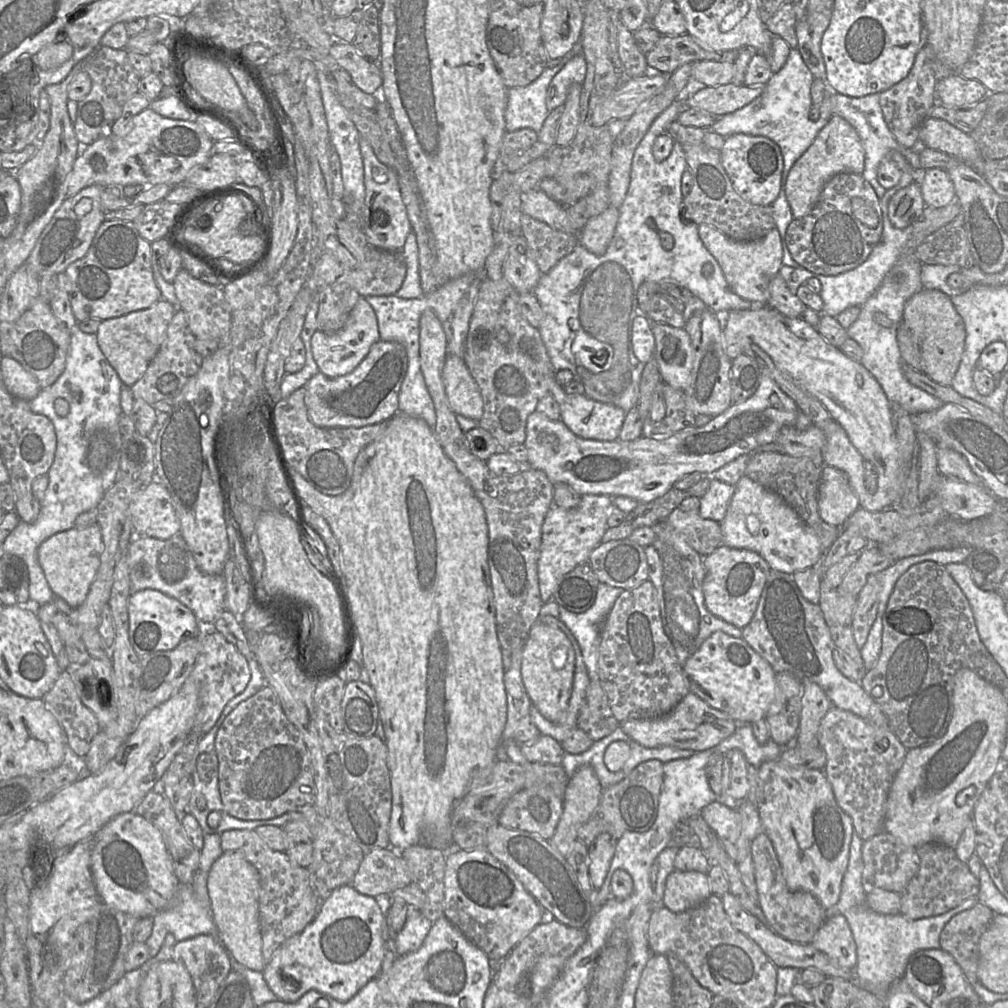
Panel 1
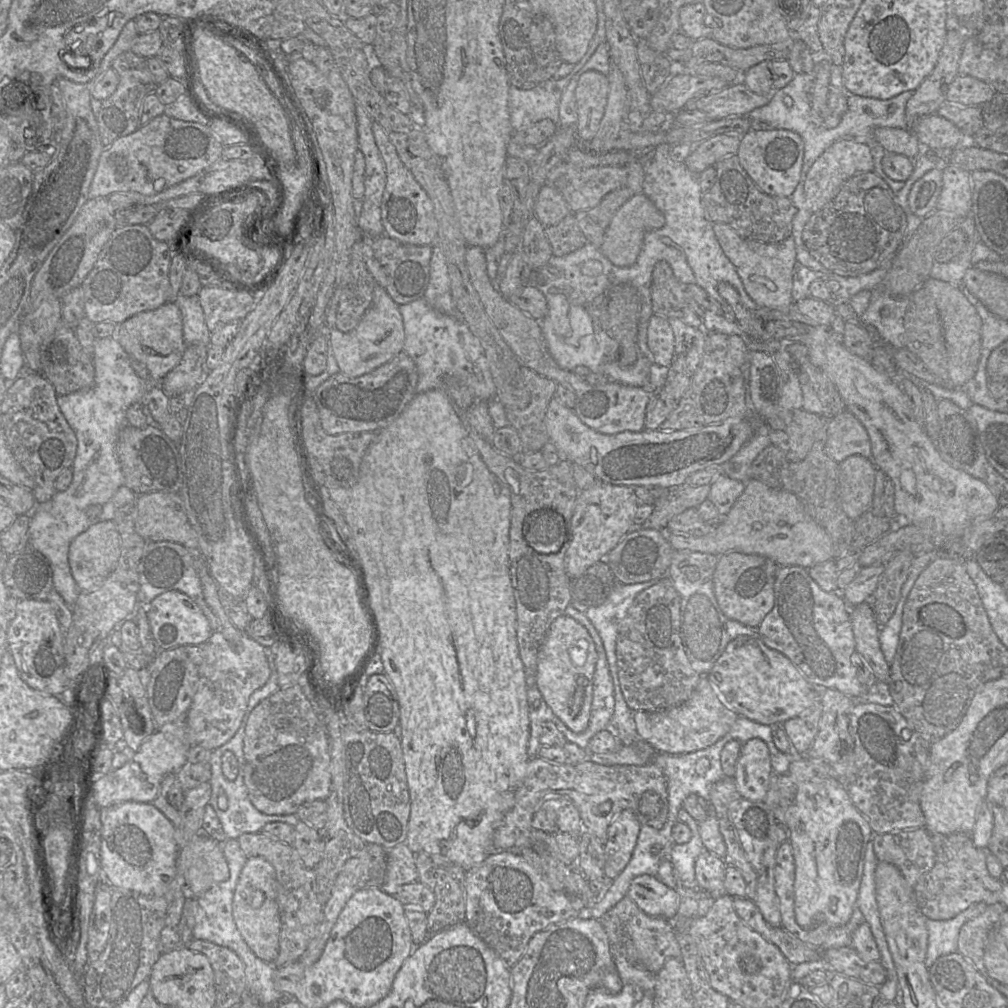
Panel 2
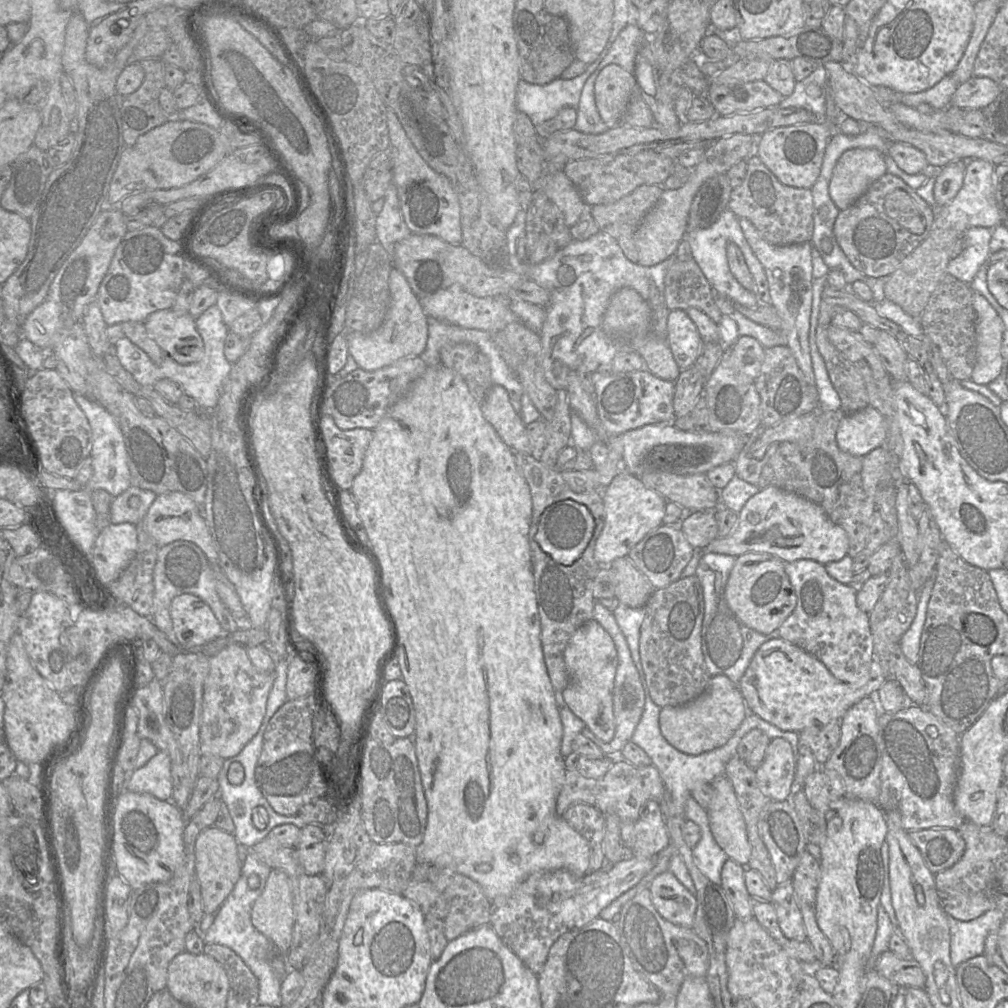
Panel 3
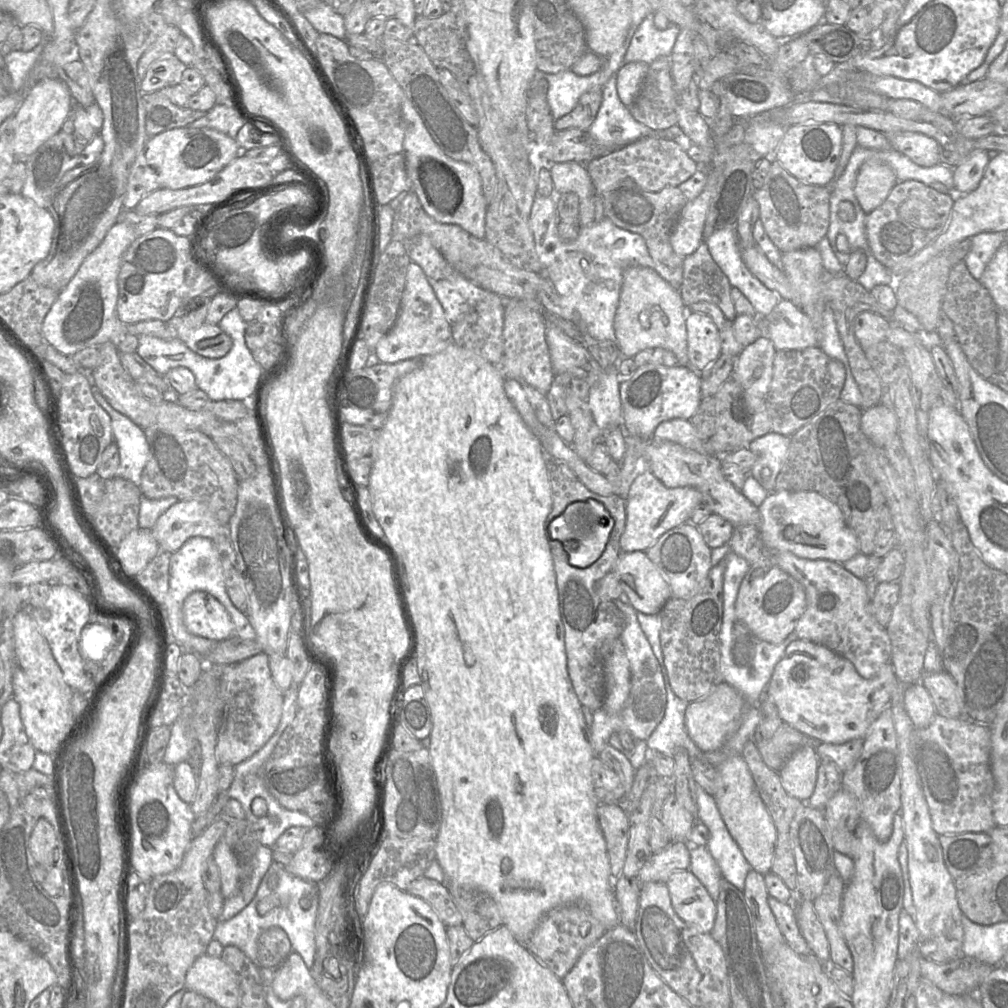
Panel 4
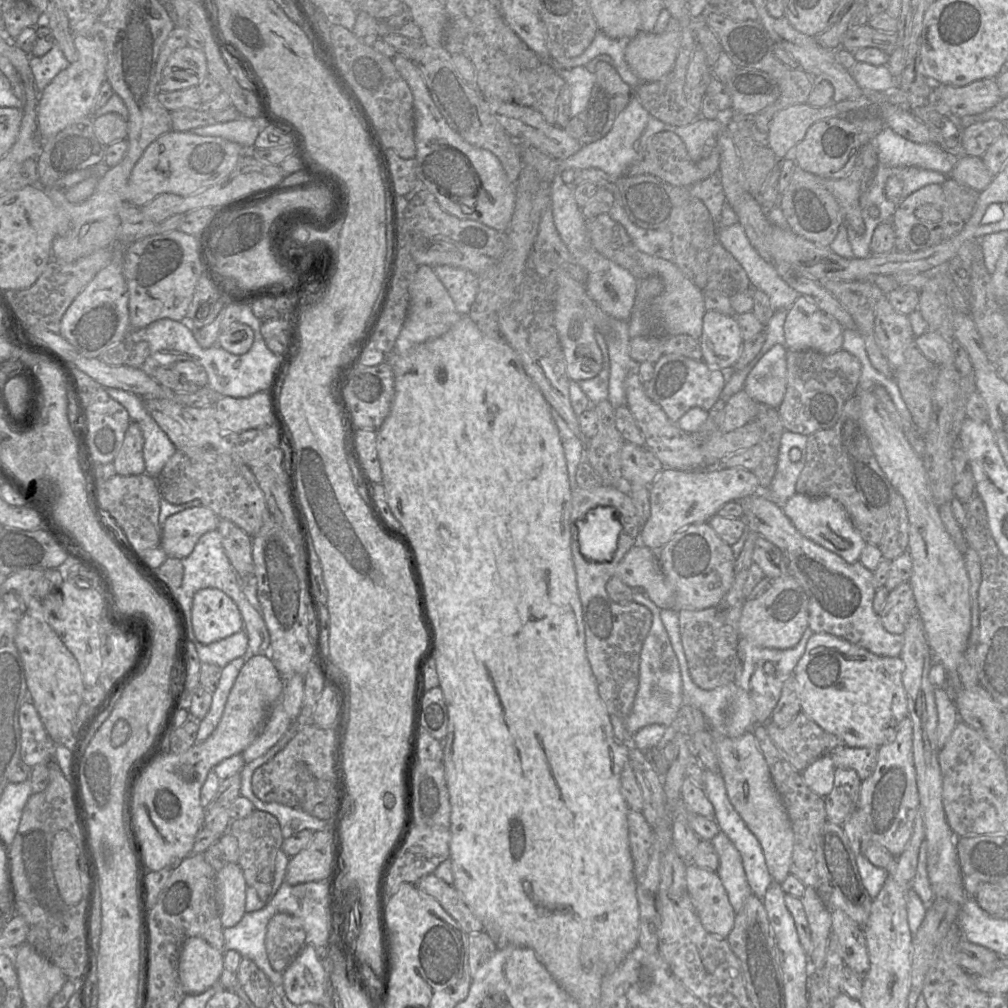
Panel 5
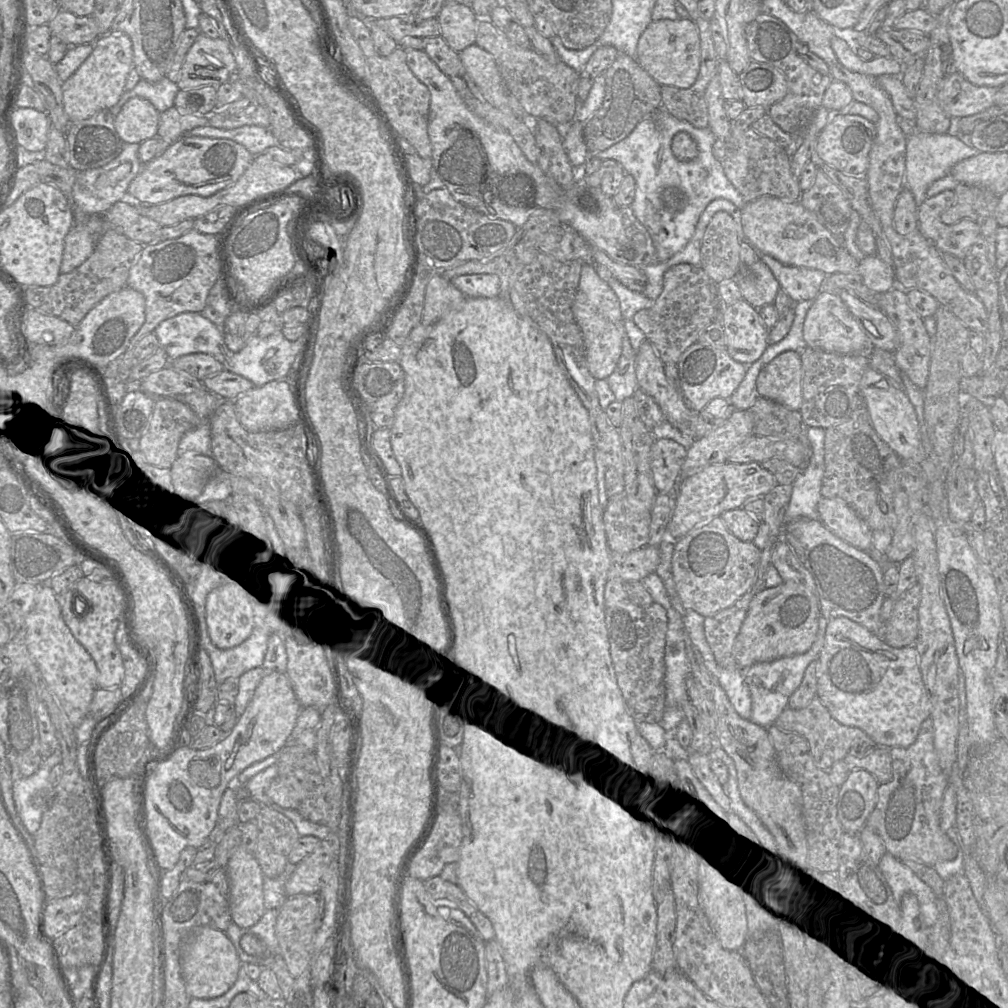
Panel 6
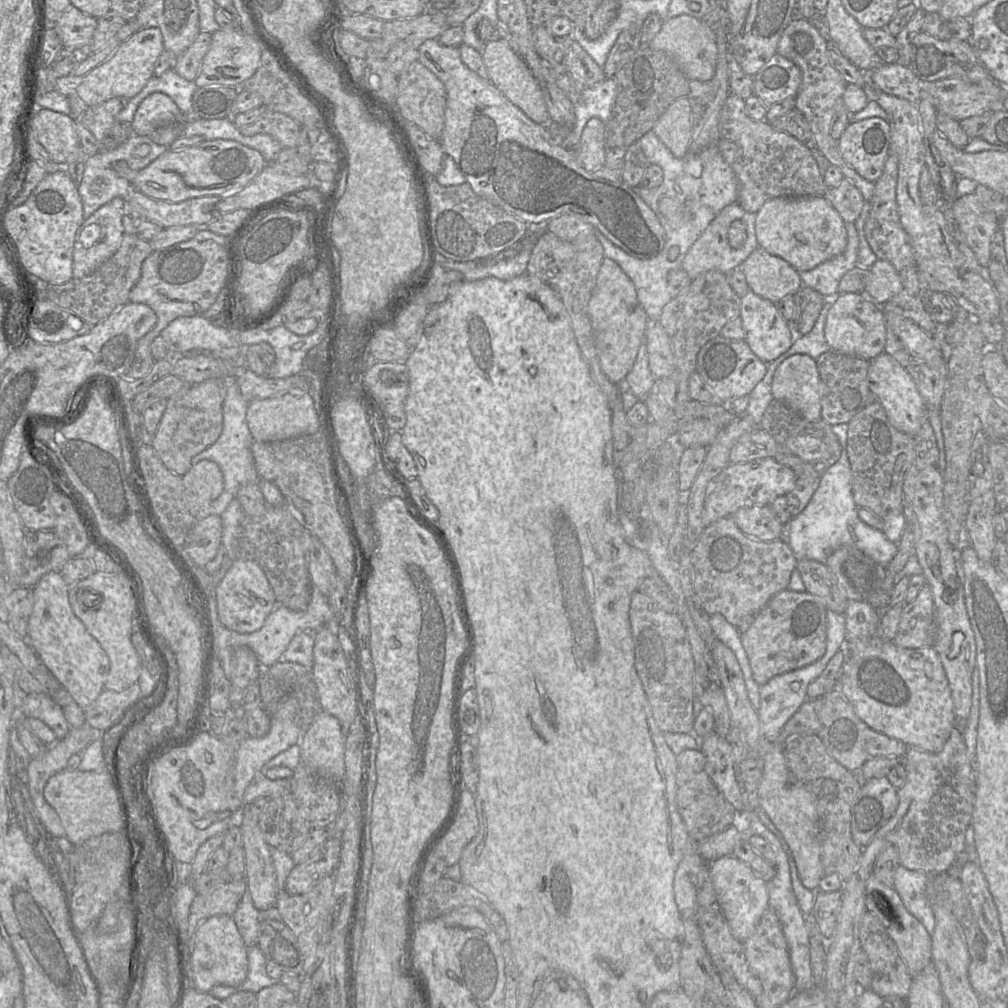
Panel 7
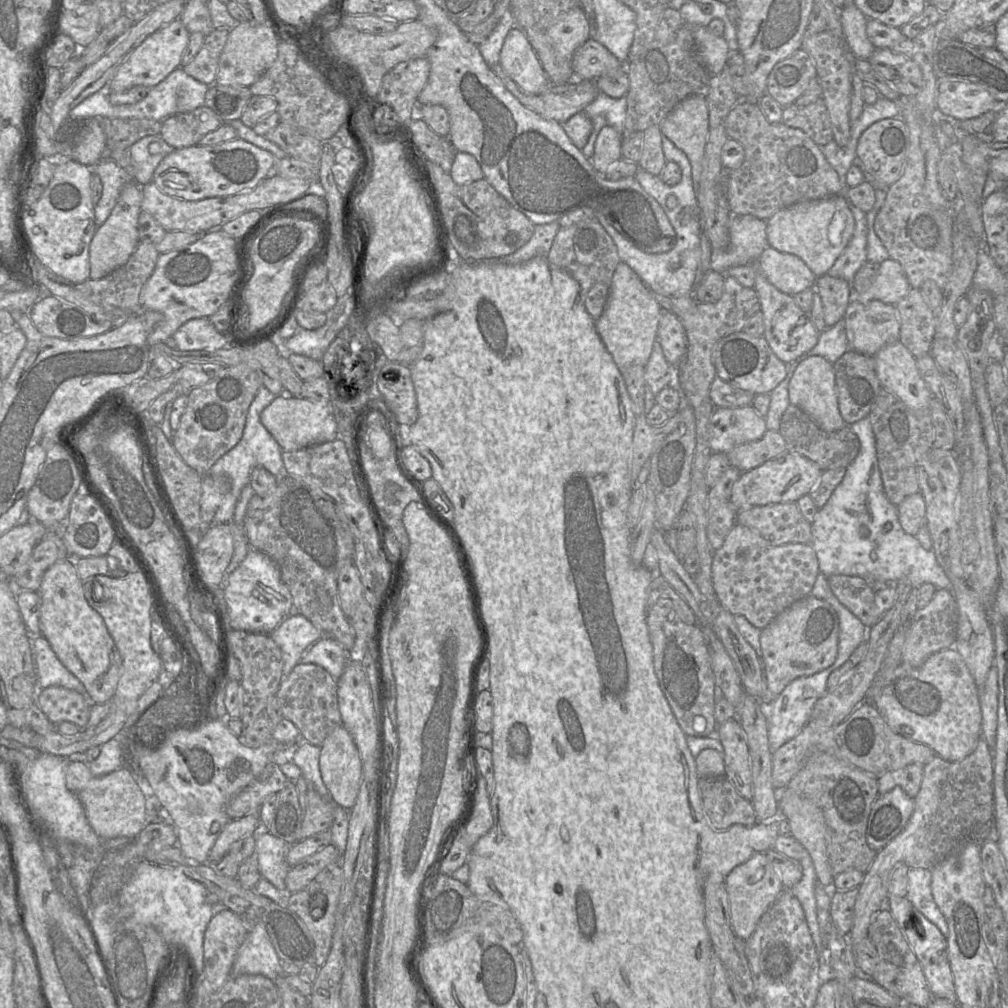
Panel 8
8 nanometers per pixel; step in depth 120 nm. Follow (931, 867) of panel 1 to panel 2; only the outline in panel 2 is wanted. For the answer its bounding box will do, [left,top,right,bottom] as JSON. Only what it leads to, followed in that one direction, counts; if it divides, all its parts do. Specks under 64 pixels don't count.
[913,833,1002,920]

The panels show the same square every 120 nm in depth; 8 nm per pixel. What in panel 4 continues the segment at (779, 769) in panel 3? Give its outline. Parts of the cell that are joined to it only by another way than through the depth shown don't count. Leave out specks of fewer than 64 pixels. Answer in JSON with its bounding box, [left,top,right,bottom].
[779,745,820,801]

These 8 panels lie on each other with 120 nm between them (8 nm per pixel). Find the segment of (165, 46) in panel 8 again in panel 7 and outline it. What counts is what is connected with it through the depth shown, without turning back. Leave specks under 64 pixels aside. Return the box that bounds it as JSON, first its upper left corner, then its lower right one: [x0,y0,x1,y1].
[76,27,163,107]

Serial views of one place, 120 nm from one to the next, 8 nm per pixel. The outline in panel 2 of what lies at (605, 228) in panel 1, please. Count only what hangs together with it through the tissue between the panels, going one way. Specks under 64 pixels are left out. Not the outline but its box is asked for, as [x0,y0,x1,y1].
[599,194,665,267]

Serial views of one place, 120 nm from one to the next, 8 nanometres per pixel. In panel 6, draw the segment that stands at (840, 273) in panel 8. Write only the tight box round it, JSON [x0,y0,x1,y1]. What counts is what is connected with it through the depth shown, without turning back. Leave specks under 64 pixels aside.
[758,253,829,303]

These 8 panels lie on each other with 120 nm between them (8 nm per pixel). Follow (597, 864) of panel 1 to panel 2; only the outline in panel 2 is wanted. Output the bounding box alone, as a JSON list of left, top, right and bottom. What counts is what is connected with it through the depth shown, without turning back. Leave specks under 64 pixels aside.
[604,811,642,880]

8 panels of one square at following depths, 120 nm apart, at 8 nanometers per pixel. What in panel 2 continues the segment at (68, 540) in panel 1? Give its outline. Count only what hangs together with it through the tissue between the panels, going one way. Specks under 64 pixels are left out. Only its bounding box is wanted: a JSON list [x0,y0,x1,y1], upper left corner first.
[68,520,121,592]

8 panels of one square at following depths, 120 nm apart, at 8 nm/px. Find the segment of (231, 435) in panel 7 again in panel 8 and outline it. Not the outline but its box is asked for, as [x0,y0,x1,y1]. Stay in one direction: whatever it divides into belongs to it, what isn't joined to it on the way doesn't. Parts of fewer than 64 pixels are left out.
[208,387,291,523]

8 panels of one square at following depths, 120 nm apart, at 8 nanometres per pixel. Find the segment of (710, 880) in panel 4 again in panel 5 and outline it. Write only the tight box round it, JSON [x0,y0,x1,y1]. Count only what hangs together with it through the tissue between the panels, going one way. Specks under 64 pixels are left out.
[711,831,752,912]

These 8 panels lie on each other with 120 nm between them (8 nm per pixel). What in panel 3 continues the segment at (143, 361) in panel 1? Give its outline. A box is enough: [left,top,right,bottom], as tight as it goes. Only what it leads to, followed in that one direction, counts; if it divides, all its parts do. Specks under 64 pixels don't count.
[143,309,204,364]

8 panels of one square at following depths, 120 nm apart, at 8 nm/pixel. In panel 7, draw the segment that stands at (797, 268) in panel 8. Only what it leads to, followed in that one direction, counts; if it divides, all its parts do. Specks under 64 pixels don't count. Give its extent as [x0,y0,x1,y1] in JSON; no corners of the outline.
[738,247,803,303]

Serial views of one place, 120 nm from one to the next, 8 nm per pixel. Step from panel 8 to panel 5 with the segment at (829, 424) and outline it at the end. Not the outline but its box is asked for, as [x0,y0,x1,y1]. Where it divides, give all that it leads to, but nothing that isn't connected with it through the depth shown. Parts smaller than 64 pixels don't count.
[743,344,787,407]

